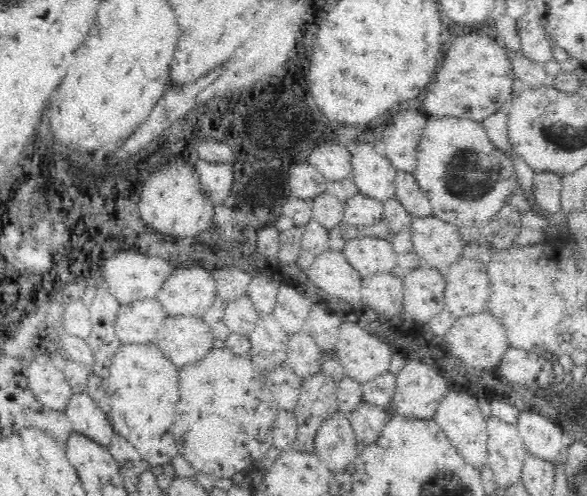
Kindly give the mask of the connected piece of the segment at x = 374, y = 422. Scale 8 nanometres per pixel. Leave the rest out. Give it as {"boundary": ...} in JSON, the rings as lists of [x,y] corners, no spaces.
{"boundary":[[[364,401],[348,417],[353,431],[356,432],[357,442],[364,442],[364,444],[374,442],[372,438],[378,439],[384,422],[388,420],[386,408],[377,407]]]}

